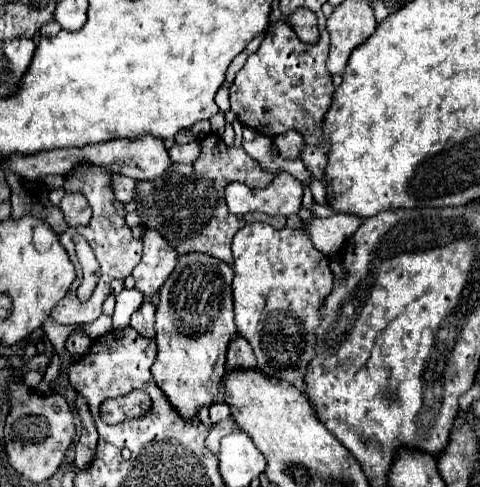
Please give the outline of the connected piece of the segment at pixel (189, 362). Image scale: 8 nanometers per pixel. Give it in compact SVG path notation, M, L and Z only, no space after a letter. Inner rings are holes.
M193 252L181 256L175 272L159 290L155 314L157 360L151 372L171 406L187 422L193 422L199 408L213 404L219 396L219 386L225 376L227 346L237 336L231 282L233 268L229 264Z

